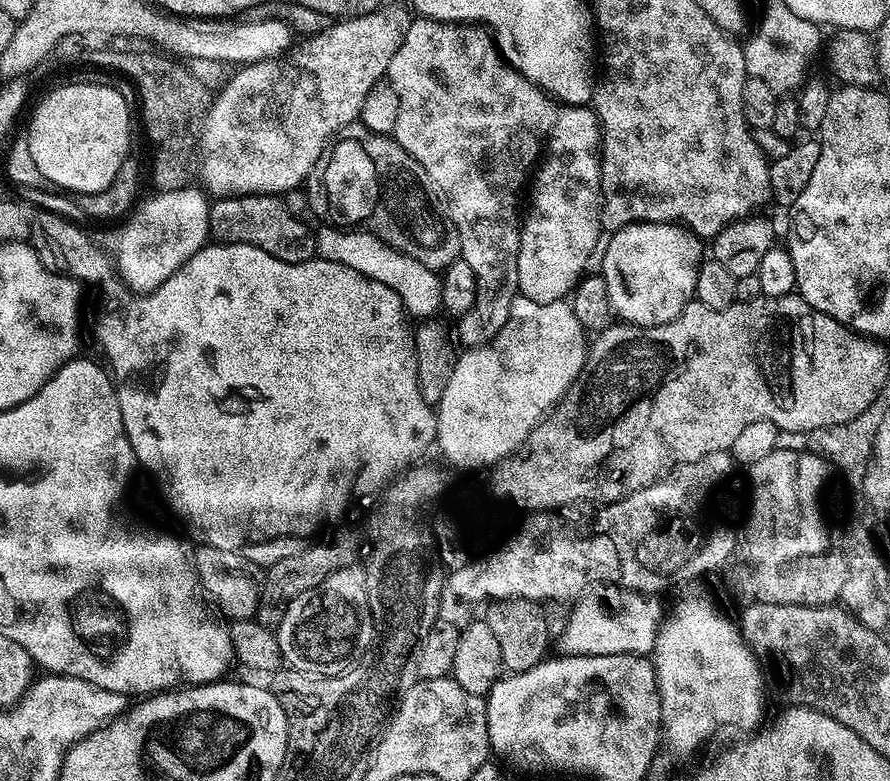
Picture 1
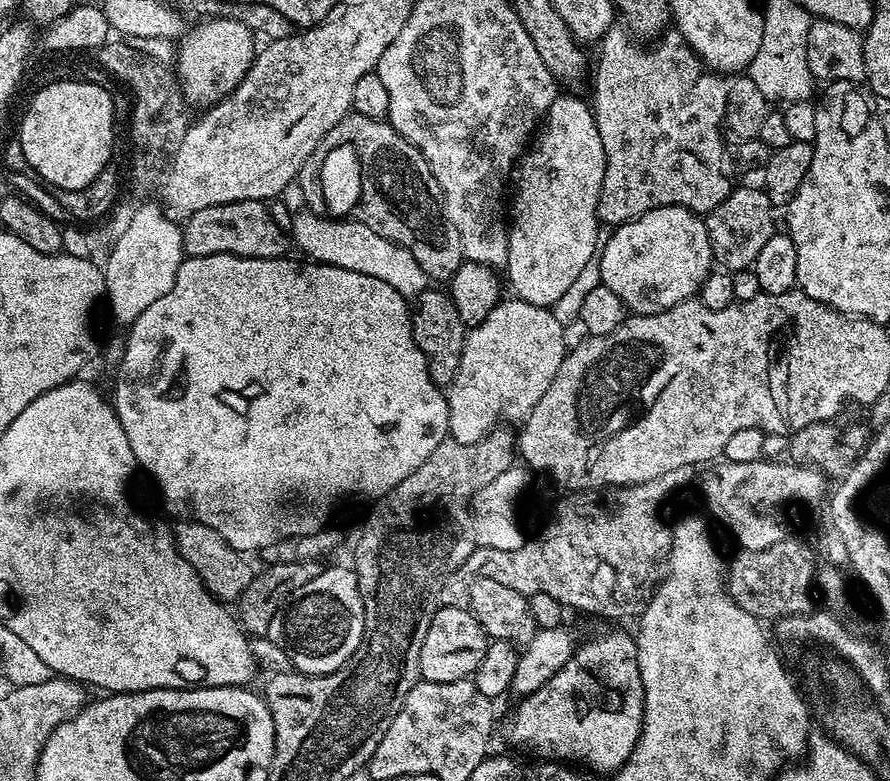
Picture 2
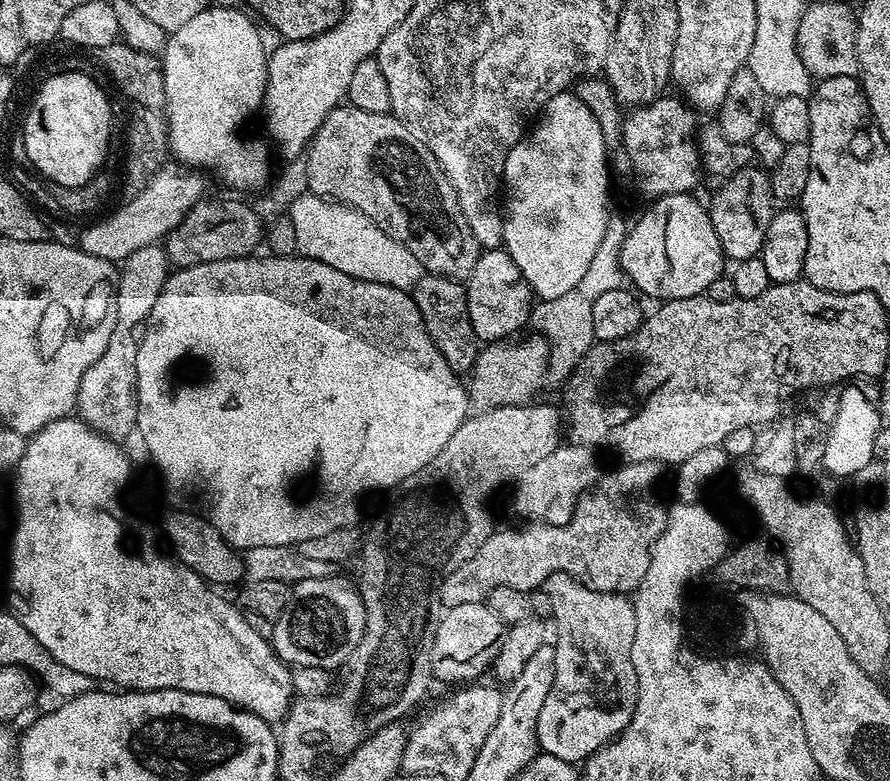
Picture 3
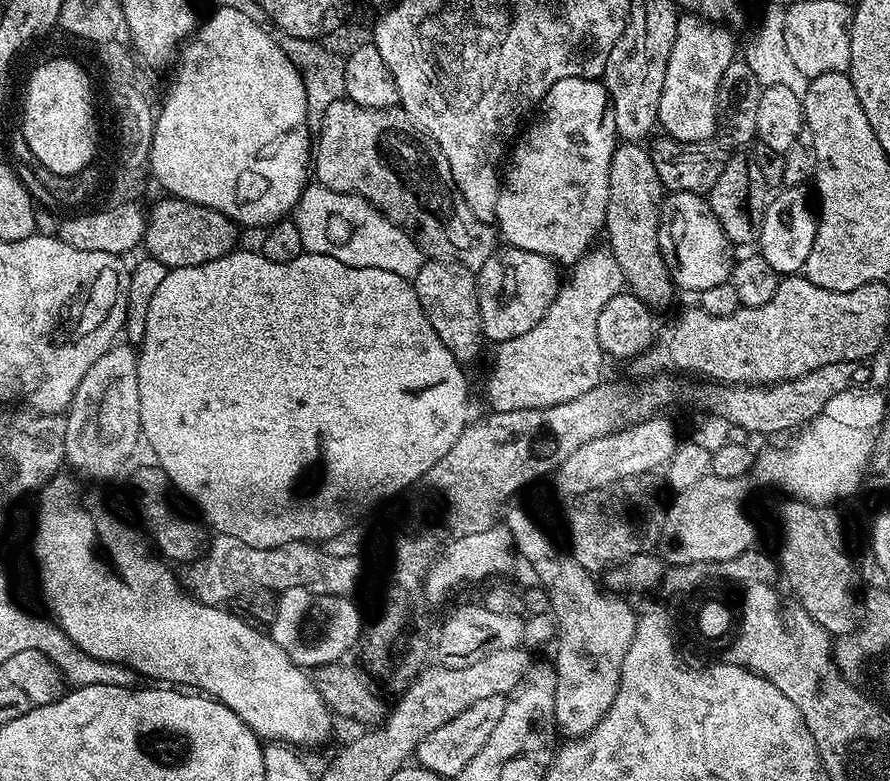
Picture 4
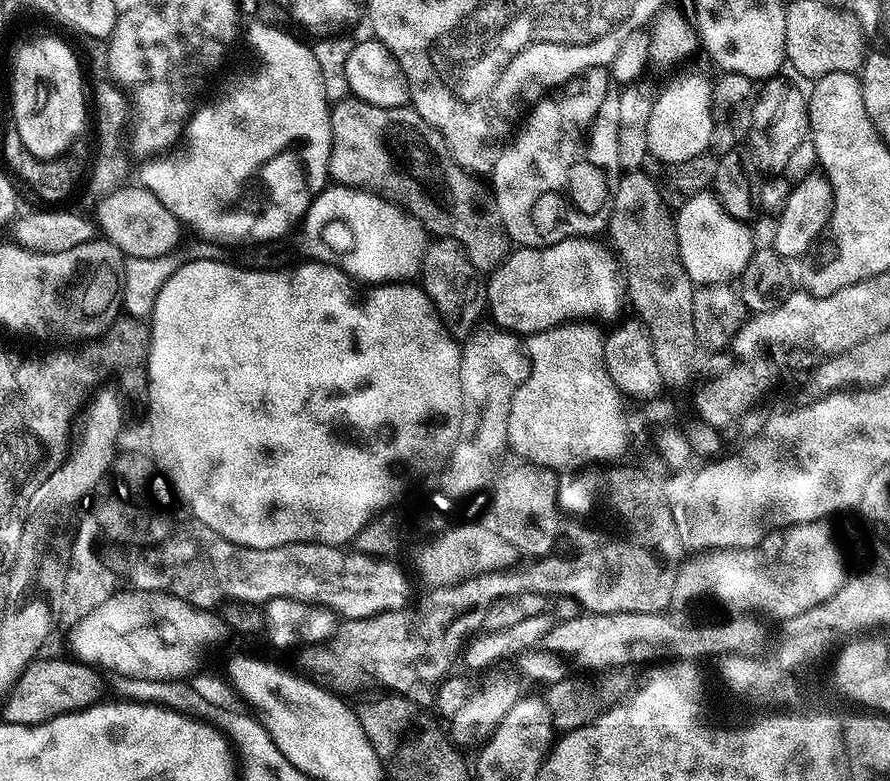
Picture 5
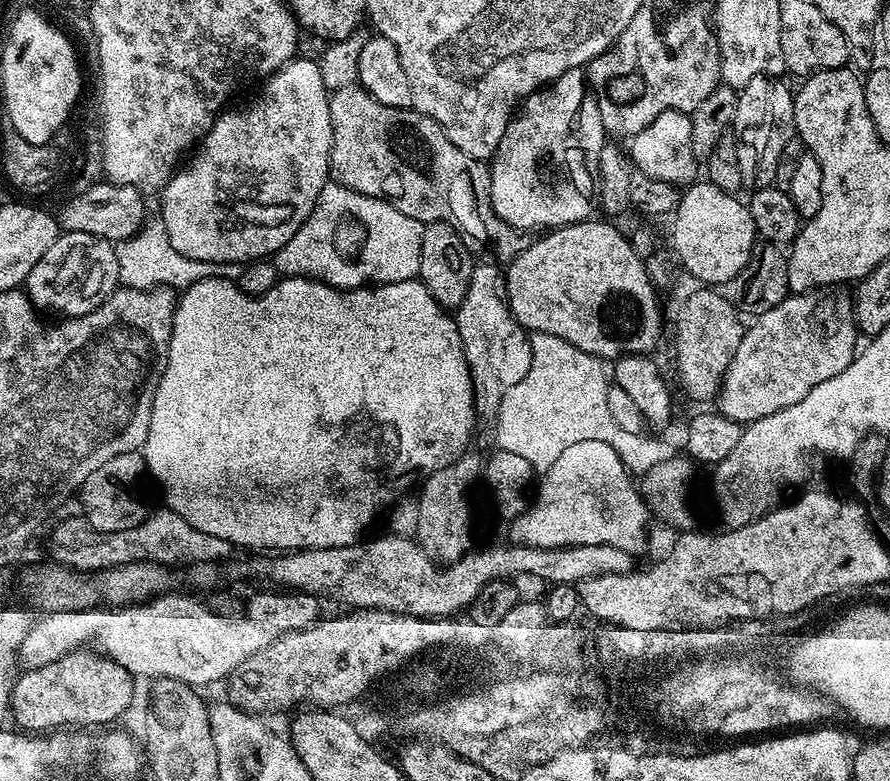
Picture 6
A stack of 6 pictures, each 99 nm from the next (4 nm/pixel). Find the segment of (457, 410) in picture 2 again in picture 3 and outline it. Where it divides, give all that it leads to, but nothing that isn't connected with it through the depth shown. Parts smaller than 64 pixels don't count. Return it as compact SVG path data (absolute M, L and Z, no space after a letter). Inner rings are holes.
M539 334L531 335L525 340L516 338L511 342L488 342L477 351L476 361L466 380L467 399L473 409L527 404L535 397L532 395L539 390L540 383L545 383L548 375L548 342Z

